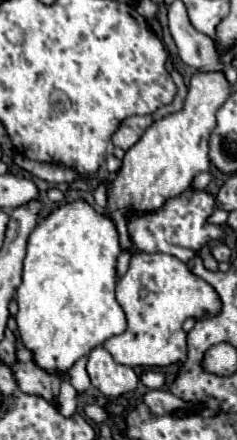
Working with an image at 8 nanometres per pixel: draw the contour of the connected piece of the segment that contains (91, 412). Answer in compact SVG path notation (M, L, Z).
M86 405L86 407L84 407L84 415L86 415L88 419L96 421L96 423L102 423L104 419L108 419L108 413L106 413L102 407L98 407L98 405Z

